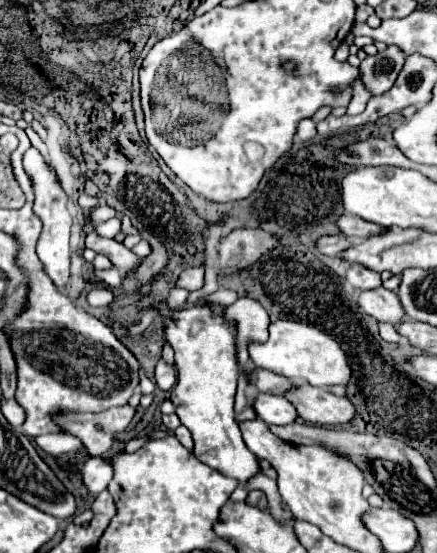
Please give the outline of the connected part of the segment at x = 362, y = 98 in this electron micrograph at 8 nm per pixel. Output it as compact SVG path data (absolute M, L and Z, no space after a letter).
M358 80L354 82L354 96L352 96L352 102L348 104L346 108L346 114L348 116L356 116L360 114L364 108L366 108L366 102L370 100L370 96L366 96L366 90L362 90L362 86L358 86Z

